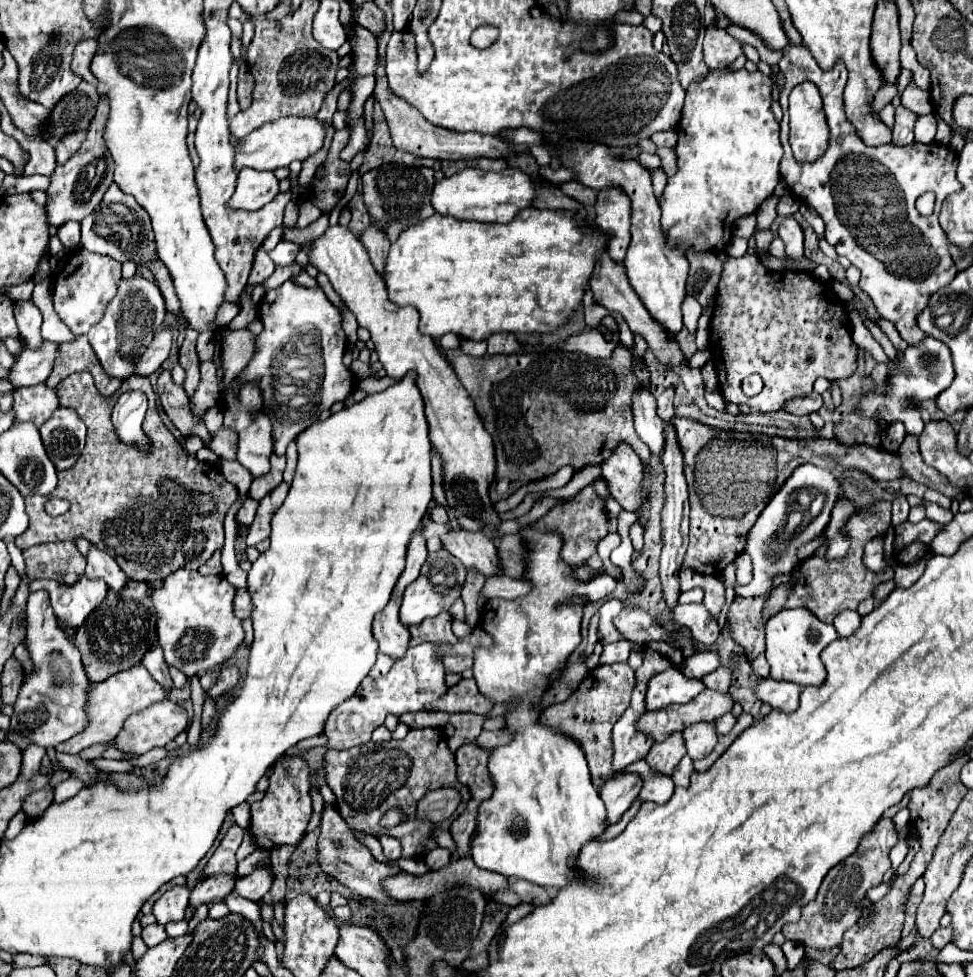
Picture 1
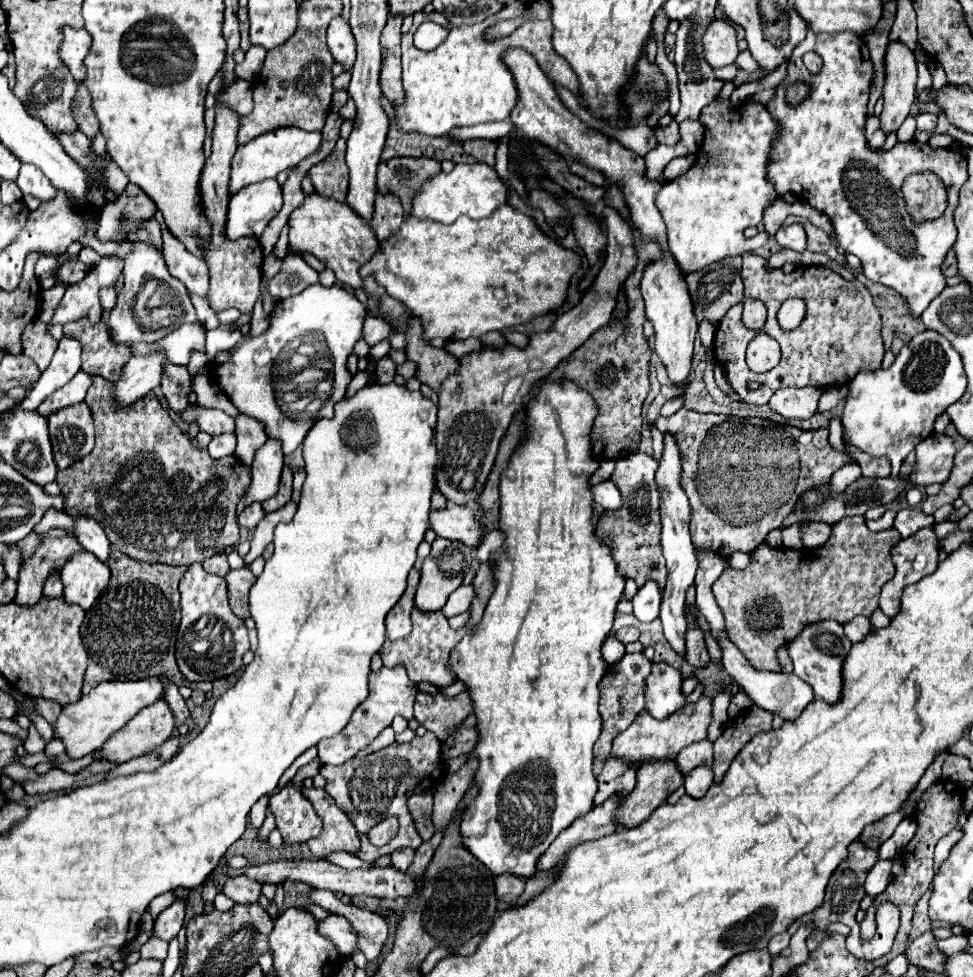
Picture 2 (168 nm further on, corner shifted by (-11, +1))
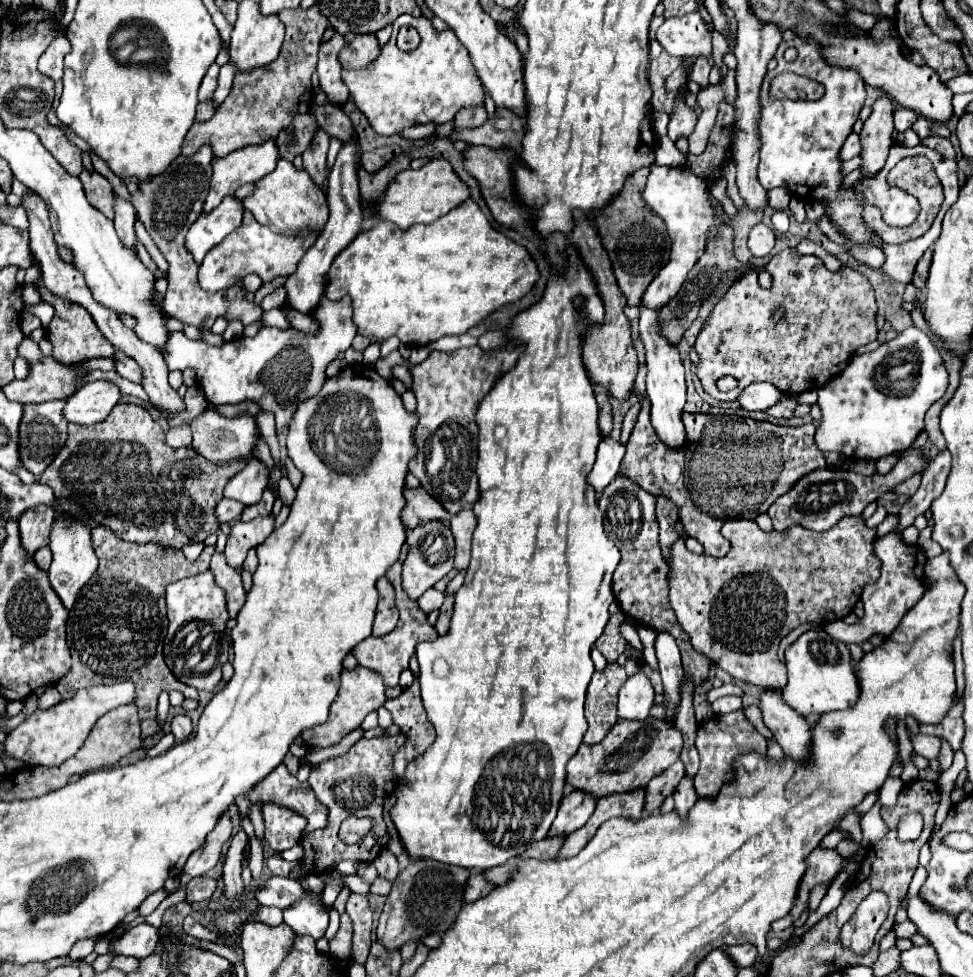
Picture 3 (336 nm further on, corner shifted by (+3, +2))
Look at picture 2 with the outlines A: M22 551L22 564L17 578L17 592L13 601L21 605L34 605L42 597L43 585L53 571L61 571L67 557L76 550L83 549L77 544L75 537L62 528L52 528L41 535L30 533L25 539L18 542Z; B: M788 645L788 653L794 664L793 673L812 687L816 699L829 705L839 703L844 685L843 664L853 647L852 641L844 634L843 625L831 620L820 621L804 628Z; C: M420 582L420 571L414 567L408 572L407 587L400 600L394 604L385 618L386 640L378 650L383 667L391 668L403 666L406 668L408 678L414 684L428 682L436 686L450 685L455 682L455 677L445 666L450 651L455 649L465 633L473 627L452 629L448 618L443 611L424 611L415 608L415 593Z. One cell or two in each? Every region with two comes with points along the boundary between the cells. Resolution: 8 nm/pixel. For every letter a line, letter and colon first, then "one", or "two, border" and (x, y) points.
A: two, border (40, 535), (38, 537), (39, 543), (23, 560)
B: one
C: two, border (414, 608), (410, 611), (411, 629), (408, 634), (403, 638), (391, 641), (386, 639)

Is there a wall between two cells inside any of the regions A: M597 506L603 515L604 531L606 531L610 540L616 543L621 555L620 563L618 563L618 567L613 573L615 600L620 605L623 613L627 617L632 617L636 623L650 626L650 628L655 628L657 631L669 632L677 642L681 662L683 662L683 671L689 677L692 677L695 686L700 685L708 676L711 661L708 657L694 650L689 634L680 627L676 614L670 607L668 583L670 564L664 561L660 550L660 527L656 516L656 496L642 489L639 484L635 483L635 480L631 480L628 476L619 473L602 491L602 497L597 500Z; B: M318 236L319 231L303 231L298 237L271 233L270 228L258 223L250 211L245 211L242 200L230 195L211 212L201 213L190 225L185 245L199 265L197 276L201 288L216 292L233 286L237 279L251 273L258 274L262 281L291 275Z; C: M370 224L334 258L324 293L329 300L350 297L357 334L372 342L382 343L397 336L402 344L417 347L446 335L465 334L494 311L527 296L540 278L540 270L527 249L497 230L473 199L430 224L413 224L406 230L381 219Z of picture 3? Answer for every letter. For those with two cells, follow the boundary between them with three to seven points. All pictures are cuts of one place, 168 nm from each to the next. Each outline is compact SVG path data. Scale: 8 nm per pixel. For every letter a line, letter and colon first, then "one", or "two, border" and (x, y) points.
A: one
B: two, border (245, 211), (242, 216), (242, 223), (237, 229), (231, 231), (215, 244), (198, 264)
C: one

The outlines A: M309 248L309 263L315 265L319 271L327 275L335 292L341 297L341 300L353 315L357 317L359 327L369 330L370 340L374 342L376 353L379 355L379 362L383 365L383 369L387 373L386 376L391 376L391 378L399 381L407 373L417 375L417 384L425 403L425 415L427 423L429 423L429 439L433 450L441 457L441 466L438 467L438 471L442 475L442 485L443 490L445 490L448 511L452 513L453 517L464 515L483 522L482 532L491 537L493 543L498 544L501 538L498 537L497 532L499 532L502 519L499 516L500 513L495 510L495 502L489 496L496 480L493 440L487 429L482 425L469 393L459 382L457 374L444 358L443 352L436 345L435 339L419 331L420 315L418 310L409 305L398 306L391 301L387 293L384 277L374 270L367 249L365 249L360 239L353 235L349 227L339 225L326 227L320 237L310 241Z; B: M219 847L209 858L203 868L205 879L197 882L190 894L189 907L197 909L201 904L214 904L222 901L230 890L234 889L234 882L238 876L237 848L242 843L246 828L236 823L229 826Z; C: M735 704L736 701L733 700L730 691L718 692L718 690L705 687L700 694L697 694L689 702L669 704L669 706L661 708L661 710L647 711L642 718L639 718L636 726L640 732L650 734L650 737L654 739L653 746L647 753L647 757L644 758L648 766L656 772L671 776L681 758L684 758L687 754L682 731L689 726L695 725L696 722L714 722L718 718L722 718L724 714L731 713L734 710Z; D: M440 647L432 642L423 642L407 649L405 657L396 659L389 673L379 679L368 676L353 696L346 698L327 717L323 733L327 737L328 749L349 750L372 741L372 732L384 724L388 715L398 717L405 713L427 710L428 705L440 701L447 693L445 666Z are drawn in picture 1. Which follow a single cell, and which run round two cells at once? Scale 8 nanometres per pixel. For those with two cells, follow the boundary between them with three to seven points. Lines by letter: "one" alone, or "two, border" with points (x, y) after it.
A: one
B: two, border (205, 877), (224, 873), (231, 874), (235, 878)
C: two, border (681, 732), (673, 731), (663, 741), (656, 741), (654, 743)
D: one

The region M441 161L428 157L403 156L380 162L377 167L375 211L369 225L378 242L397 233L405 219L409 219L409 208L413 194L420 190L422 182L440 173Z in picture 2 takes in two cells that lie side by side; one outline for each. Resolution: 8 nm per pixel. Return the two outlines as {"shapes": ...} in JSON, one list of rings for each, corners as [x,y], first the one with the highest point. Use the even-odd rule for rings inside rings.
{"shapes":[[[[403,156],[380,162],[377,167],[377,188],[380,193],[393,193],[400,198],[404,218],[409,219],[413,194],[422,182],[440,173],[441,161],[428,157]]],[[[378,192],[375,197],[375,211],[369,225],[378,242],[397,233],[404,222],[404,209],[400,198],[393,193]]]]}

